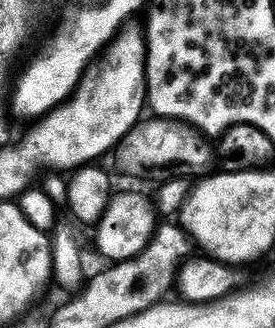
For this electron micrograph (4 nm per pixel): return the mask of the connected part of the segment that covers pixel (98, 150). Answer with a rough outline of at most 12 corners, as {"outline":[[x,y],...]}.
{"outline":[[129,23],[71,102],[71,171],[142,120],[145,31]]}

